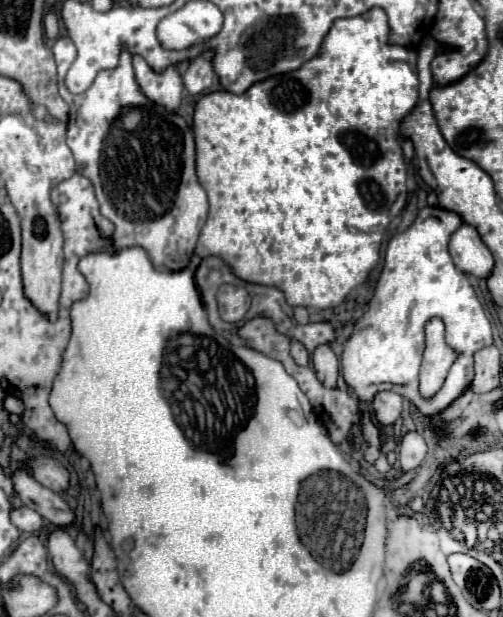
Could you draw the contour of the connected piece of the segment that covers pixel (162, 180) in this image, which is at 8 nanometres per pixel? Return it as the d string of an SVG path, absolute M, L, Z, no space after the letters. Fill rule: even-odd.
M61 37L53 45L53 55L59 73L59 95L69 105L69 125L67 125L67 145L73 151L77 173L91 179L95 187L95 195L101 207L101 215L107 217L113 225L113 243L117 247L133 247L141 245L149 257L153 257L153 265L167 267L171 271L185 269L193 249L197 245L199 233L207 221L207 193L199 185L195 175L195 141L191 127L181 115L167 111L165 107L147 99L147 95L139 89L131 65L131 53L123 47L119 55L119 63L115 69L103 69L95 77L93 85L81 95L69 95L65 89L65 73L73 63L73 41L69 37Z

